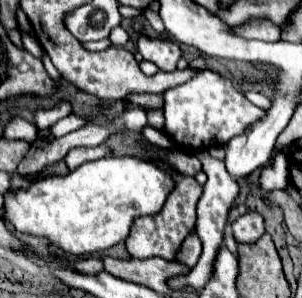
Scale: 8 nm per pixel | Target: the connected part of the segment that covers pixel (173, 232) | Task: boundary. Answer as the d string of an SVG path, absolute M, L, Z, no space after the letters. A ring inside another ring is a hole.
M156 160L158 168L168 168L172 180L174 180L174 190L170 192L166 204L162 206L162 212L154 214L154 216L142 216L136 218L134 224L130 226L130 236L126 238L126 248L130 252L132 258L152 258L161 257L168 261L175 260L176 252L182 244L182 240L194 232L194 224L196 224L196 202L202 194L202 186L196 182L196 178L178 174L174 168L170 168L166 162Z

